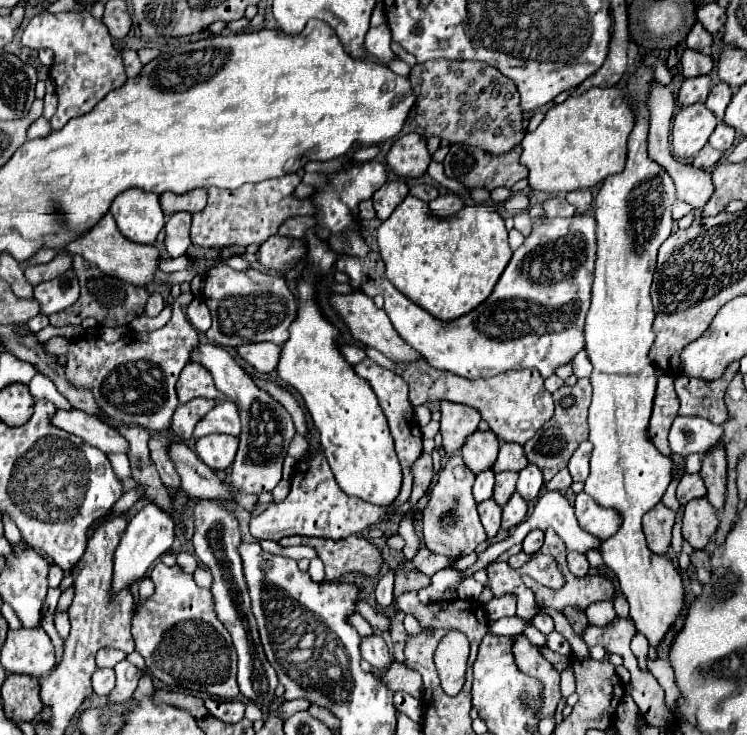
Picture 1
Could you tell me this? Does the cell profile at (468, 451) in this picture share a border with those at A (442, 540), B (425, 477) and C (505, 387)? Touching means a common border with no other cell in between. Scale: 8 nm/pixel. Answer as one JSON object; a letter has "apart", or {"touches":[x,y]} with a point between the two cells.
{"A":{"touches":[465,463]},"B":"apart","C":{"touches":[496,434]}}

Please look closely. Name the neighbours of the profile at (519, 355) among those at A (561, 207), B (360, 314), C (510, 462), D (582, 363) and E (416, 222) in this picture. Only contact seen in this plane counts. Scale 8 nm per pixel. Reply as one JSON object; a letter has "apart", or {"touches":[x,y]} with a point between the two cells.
{"A":{"touches":[560,217]},"B":{"touches":[399,335]},"C":"apart","D":{"touches":[575,354]},"E":{"touches":[427,310]}}

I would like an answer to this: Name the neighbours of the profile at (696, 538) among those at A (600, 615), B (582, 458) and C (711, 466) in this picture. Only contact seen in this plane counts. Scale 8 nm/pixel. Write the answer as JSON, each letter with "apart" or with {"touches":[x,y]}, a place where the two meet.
{"A":"apart","B":"apart","C":{"touches":[711,504]}}

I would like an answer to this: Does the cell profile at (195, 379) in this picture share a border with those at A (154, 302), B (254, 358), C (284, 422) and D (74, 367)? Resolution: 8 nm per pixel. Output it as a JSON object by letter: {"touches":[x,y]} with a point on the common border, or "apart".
{"A":"apart","B":"apart","C":{"touches":[211,376]},"D":{"touches":[177,381]}}

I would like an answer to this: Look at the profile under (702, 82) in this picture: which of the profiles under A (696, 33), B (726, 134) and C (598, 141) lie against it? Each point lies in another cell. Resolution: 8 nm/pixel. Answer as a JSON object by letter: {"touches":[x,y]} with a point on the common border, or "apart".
{"A":"apart","B":"apart","C":"apart"}

